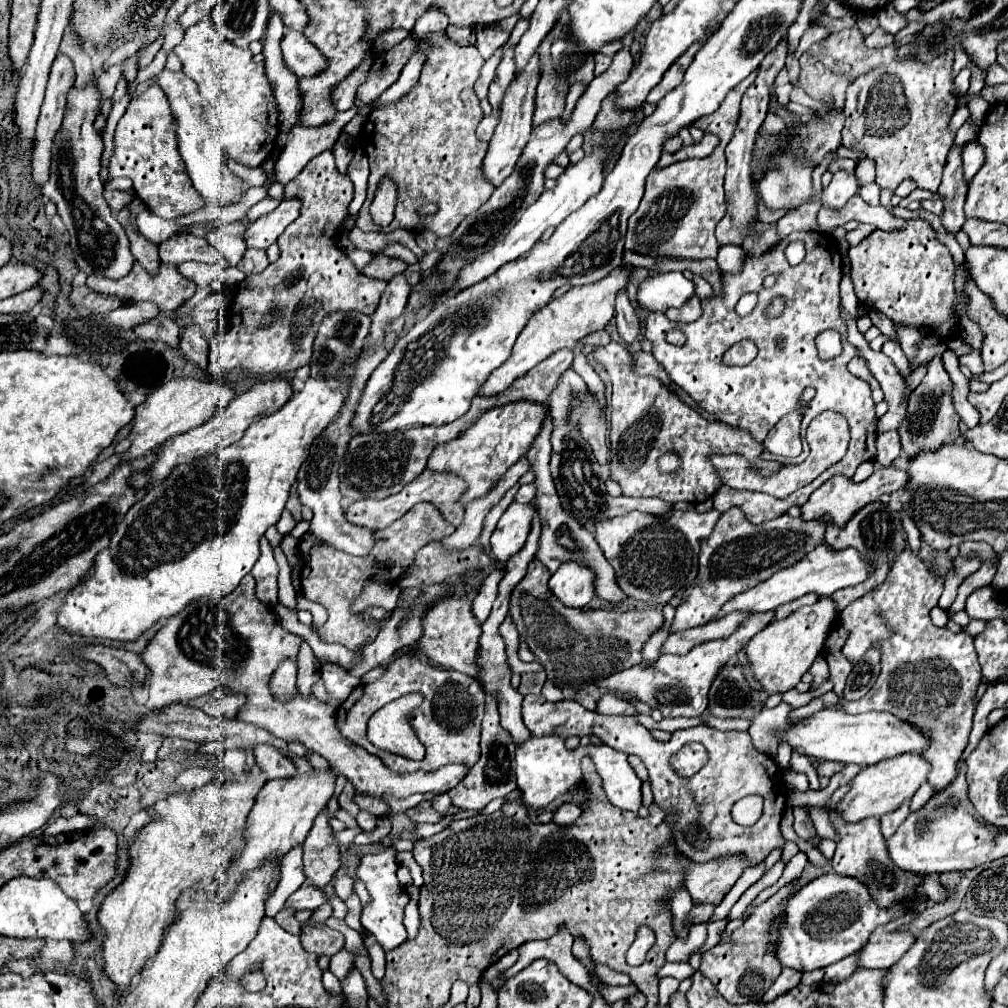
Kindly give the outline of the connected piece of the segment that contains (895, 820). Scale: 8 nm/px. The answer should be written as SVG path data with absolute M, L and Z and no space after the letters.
M906 802L906 804L902 804L898 810L894 810L892 814L884 814L882 818L880 818L880 828L882 828L882 836L884 838L890 838L894 832L896 832L896 828L906 820L906 816L910 814L908 812L908 806L910 806L910 802Z

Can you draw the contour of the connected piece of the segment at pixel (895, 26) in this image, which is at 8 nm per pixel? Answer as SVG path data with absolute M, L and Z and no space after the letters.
M886 6L884 10L878 12L878 22L880 26L890 32L890 34L896 34L900 32L902 28L908 26L908 20L906 20L906 14L898 14L892 6Z

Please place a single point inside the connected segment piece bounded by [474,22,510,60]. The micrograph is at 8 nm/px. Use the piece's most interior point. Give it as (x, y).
(488, 39)

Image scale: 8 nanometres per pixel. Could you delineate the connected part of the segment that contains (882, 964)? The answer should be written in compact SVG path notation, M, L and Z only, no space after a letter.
M874 932L868 944L860 950L858 968L890 968L904 952L914 944L914 936L908 932Z

